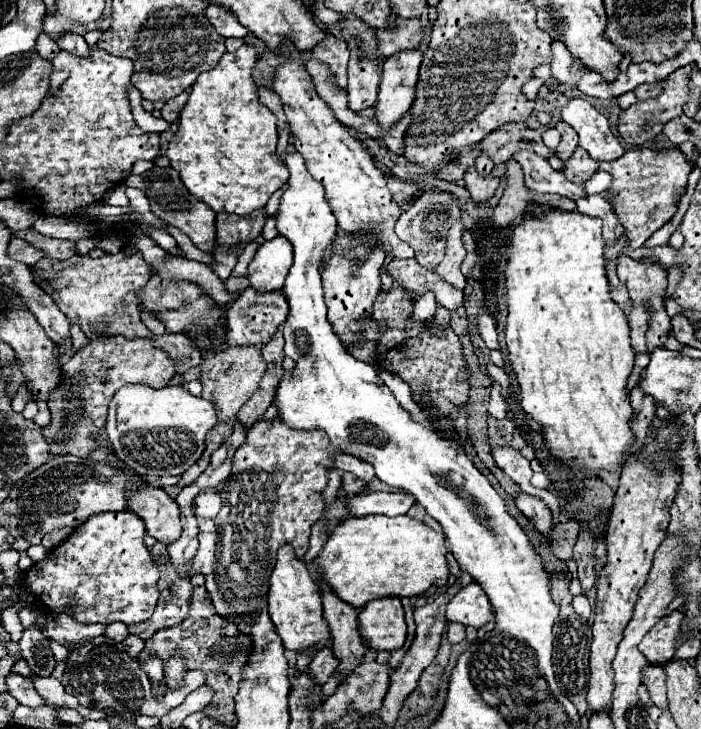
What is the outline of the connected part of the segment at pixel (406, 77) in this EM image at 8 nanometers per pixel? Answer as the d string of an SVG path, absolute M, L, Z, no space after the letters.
M421 50L397 52L389 60L385 60L379 98L375 104L375 118L383 130L391 130L393 124L411 110L421 60Z

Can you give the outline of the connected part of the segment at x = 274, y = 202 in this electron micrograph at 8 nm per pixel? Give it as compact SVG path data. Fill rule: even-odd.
M288 183L284 184L277 192L273 193L271 198L268 200L265 205L265 211L268 216L274 216L278 210L281 196L283 192L287 189Z

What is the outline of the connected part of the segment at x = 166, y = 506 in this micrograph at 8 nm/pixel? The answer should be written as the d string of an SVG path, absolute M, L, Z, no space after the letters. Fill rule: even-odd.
M135 486L127 490L129 510L135 512L147 528L147 534L165 546L181 538L181 522L177 502L163 490L155 486Z

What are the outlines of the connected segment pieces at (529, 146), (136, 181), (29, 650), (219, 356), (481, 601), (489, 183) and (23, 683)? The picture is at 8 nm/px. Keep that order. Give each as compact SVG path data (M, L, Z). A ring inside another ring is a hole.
M513 122L487 134L481 144L483 152L489 154L495 164L507 162L511 154L519 150L533 150L543 158L549 158L553 152L543 144L539 130L531 130L527 128L527 124L513 124Z
M155 166L145 174L139 174L139 176L131 174L125 180L125 186L143 190L147 194L147 198L151 200L151 212L157 218L183 230L199 250L211 252L211 248L215 246L215 212L207 204L203 204L195 196L191 196L191 192L187 192L187 188L183 186L183 182L179 178L179 172L175 172L173 168Z
M39 628L25 630L23 638L19 640L19 648L29 668L37 676L51 676L53 668L57 666L57 660L53 658L53 652L49 650L49 638L43 630Z
M243 346L243 348L227 348L225 352L217 352L215 356L207 356L201 362L199 370L201 370L199 380L203 384L201 396L215 404L215 408L217 408L217 424L207 434L207 448L205 448L203 456L199 458L199 462L195 466L191 466L181 476L181 482L177 484L179 488L185 488L185 486L193 484L197 480L197 476L209 466L211 454L223 444L223 440L227 440L227 436L231 436L237 412L255 394L255 388L259 388L259 380L263 378L263 372L267 370L267 364L265 364L265 360L261 356L261 348L257 348L257 346Z
M475 582L461 588L455 594L455 598L447 604L445 616L449 622L459 622L463 626L473 626L473 628L481 628L493 620L491 604L481 586Z
M471 166L465 172L463 182L465 182L465 188L469 190L473 202L485 202L485 200L489 200L495 194L497 186L499 186L499 178L497 176L493 176L493 174L479 174L475 170L475 166Z
M9 674L7 676L7 688L9 688L9 694L21 704L21 706L29 706L29 708L41 708L45 704L45 700L37 694L33 682L25 676L19 676L19 674Z

